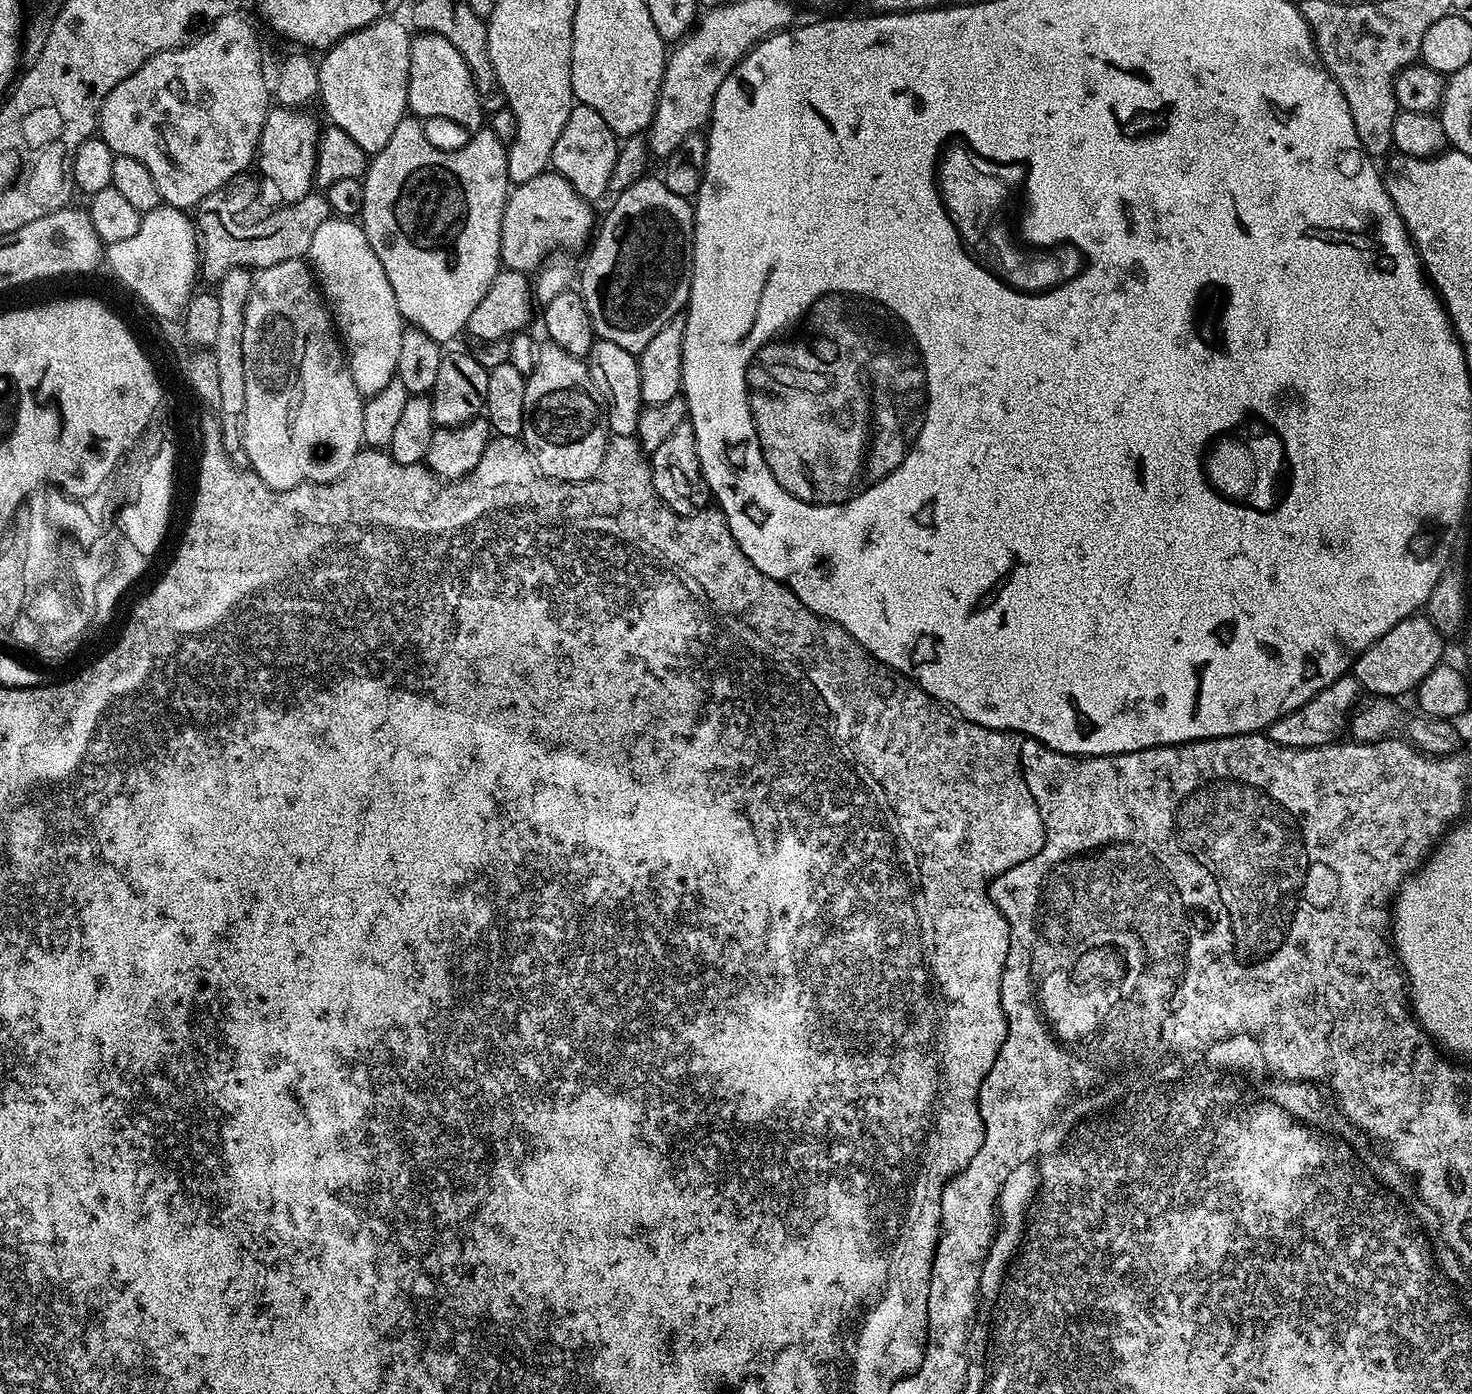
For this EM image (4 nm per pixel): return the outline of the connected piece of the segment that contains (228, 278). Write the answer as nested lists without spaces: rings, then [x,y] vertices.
[[[235,268],[226,273],[215,285],[222,322],[218,326],[218,338],[212,343],[210,359],[218,364],[221,404],[219,411],[228,416],[241,417],[244,413],[246,388],[245,364],[242,362],[242,326],[246,302],[250,298],[253,273],[247,268]]]

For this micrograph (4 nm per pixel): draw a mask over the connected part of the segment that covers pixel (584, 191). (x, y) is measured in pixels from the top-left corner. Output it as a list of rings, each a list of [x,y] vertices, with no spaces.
[[[576,104],[570,110],[570,118],[566,118],[566,126],[562,126],[558,142],[554,142],[551,167],[566,182],[570,182],[583,200],[597,202],[609,195],[610,173],[614,171],[619,149],[618,138],[610,126],[606,126],[602,114],[598,114],[598,110],[590,110],[590,106],[585,104]]]

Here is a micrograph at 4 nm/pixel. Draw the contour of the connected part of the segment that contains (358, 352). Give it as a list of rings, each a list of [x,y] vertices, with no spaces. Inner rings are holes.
[[[329,218],[314,230],[306,257],[346,353],[348,369],[366,398],[378,394],[396,375],[398,349],[406,321],[400,315],[390,278],[370,246],[363,227],[352,218]]]

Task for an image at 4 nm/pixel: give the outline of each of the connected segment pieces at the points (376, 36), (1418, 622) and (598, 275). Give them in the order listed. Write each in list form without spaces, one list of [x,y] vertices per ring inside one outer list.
[[[381,18],[372,24],[343,36],[338,43],[332,45],[319,57],[320,94],[319,103],[324,103],[324,112],[335,127],[346,130],[358,146],[369,154],[375,154],[390,142],[390,134],[394,134],[398,122],[408,112],[408,75],[410,74],[410,46],[412,36],[409,29],[399,24],[396,18]]]
[[[1417,614],[1407,616],[1402,622],[1398,622],[1398,626],[1394,626],[1394,630],[1390,630],[1386,634],[1382,634],[1382,638],[1378,642],[1374,642],[1360,657],[1354,661],[1350,669],[1351,675],[1356,677],[1356,681],[1360,683],[1361,689],[1365,693],[1375,696],[1387,696],[1389,698],[1397,698],[1396,696],[1404,696],[1407,692],[1415,693],[1419,684],[1437,664],[1441,663],[1440,655],[1443,652],[1446,640],[1442,633],[1431,623],[1427,615]]]
[[[645,178],[634,182],[634,186],[622,190],[613,200],[616,201],[613,202],[612,209],[605,214],[604,221],[601,224],[599,221],[598,231],[587,249],[587,252],[589,252],[588,257],[584,260],[584,269],[581,272],[579,269],[578,284],[580,280],[580,285],[578,285],[578,291],[580,297],[586,302],[586,310],[590,314],[593,333],[599,339],[609,340],[610,342],[615,342],[618,346],[622,346],[622,350],[630,350],[634,354],[639,354],[646,346],[646,342],[650,342],[650,338],[654,338],[654,334],[658,334],[658,330],[662,330],[662,326],[666,326],[666,322],[670,322],[670,318],[681,315],[685,311],[690,286],[692,285],[692,231],[694,230],[692,213],[694,208],[685,197],[674,194],[674,190],[667,188],[663,179],[660,178],[656,178],[656,180]]]

